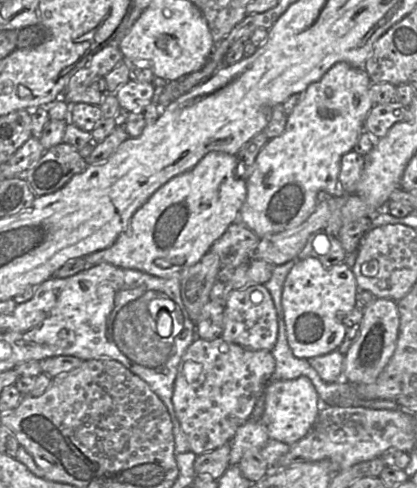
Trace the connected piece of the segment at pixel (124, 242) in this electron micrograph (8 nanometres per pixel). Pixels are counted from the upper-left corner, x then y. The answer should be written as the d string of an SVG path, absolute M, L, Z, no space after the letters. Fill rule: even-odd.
M216 151L209 152L192 169L170 179L162 187L156 190L152 196L133 214L127 229L117 237L116 241L110 247L91 253L83 258L85 258L90 266L107 262L119 268L141 271L158 278L169 279L173 276L179 276L186 268L199 262L201 258L210 251L214 242L224 234L229 225L239 219L240 209L247 197L247 183L246 180L241 179L236 175L236 165L236 155Z

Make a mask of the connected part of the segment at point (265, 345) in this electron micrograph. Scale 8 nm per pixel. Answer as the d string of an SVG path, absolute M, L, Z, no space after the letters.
M265 285L247 286L233 290L224 307L222 337L250 350L271 351L278 337L278 315L270 292Z

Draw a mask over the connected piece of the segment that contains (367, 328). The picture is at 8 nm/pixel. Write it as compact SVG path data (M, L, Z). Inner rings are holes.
M376 298L365 306L358 337L344 355L343 376L346 382L372 383L377 379L395 351L399 325L400 315L397 301L390 298Z

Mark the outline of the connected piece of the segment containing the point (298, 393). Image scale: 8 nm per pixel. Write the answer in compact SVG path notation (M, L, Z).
M305 376L289 380L271 380L264 393L265 408L261 420L270 439L286 444L294 444L306 436L322 409L321 399L313 383Z

